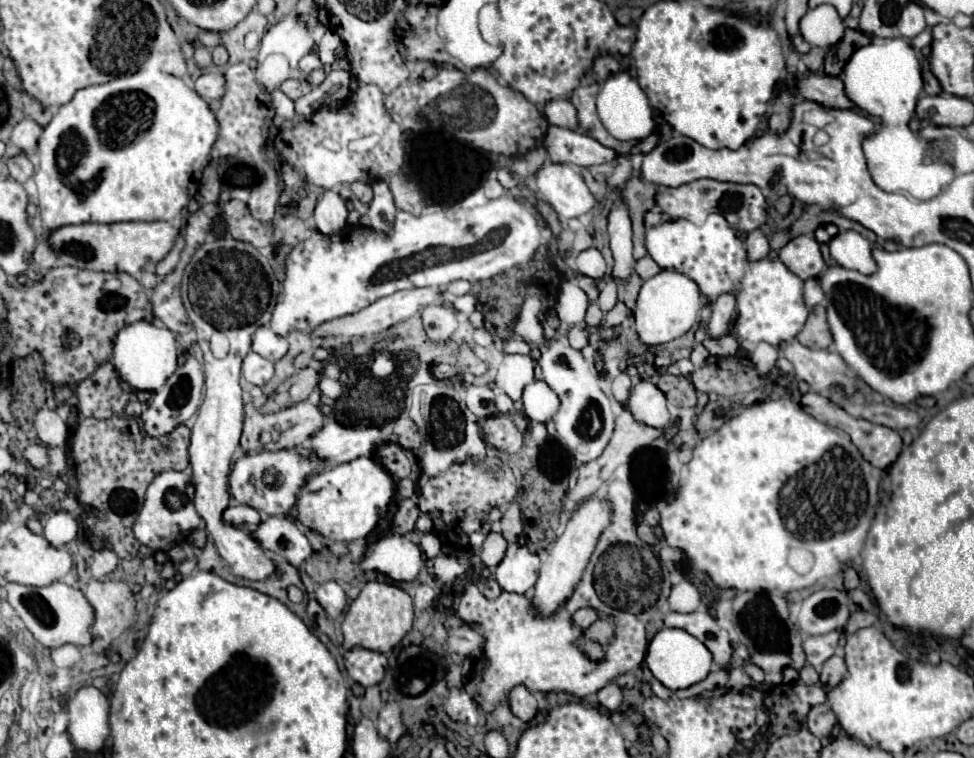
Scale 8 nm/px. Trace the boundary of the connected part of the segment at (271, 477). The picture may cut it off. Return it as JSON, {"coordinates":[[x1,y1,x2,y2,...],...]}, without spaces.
{"coordinates":[[290,448,280,452,246,452,232,462,232,472,228,472,228,492,238,504,248,504,258,512,268,516,290,514,296,508,298,492,310,474,330,468,328,460,316,460,308,448]]}

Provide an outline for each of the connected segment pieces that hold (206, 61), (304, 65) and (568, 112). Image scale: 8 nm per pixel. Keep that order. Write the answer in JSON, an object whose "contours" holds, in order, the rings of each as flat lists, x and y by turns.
{"contours":[[[198,46,198,48,196,48,196,52,194,52,194,60,196,60,196,64,198,64,200,68,206,68,206,66,210,66,210,64,212,64,212,54,210,54,210,50,208,50,208,48]],[[312,52,312,54,308,54,308,56,304,56,302,60,300,60,300,70,304,72,304,74,310,74,312,70,316,70,316,68,322,68,322,62,320,62,320,58]],[[566,98,550,100,548,104,544,104,542,112,544,112,548,124,560,126,560,128,568,128,568,130,578,130,576,108,572,106,570,100,566,100]]]}

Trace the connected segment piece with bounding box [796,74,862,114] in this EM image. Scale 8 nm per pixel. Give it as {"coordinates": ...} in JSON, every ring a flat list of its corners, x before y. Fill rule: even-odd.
{"coordinates":[[808,74,806,78,800,78,796,82,796,90,800,96,806,96,808,100,818,102,824,108,836,108,836,110,856,110,862,114,852,100,848,100,844,92,844,82,834,76,826,74]]}

